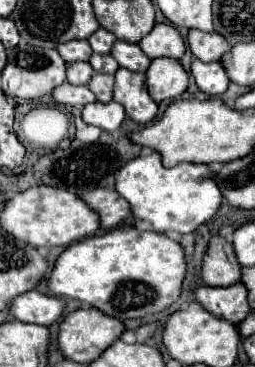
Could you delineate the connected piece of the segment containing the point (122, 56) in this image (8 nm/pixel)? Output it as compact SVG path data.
M117 41L111 49L111 55L119 63L119 67L127 67L129 71L145 73L147 65L151 63L151 59L141 51L139 45L133 45L133 43L127 43L127 41L125 43Z

